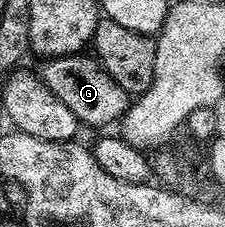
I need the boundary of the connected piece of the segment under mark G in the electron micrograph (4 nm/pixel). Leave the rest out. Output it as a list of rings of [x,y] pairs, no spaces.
[[[85,52],[74,53],[70,57],[55,57],[47,60],[43,69],[40,69],[42,82],[48,87],[48,91],[52,91],[52,95],[56,95],[56,99],[60,99],[60,103],[64,103],[64,107],[68,107],[68,111],[72,111],[72,115],[83,126],[86,125],[110,125],[121,122],[122,116],[130,108],[132,102],[131,94],[124,91],[124,87],[120,87],[120,83],[116,83],[116,79],[112,79],[112,75],[108,75],[108,71],[104,71],[104,67],[98,62],[97,56],[89,55],[86,57]]]

